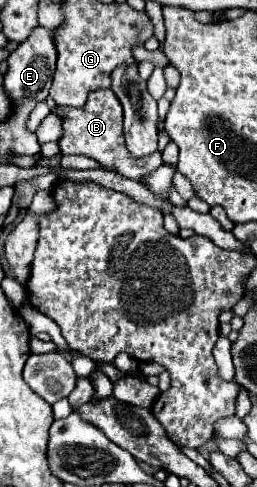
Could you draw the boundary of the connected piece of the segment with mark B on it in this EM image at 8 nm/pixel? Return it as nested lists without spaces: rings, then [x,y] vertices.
[[[96,90],[82,108],[56,108],[56,114],[64,118],[64,134],[58,140],[62,154],[88,156],[106,170],[114,170],[132,180],[146,180],[158,166],[162,166],[162,153],[159,151],[142,158],[130,158],[130,154],[126,154],[122,134],[122,106],[118,106],[118,98],[114,98],[112,90]]]

